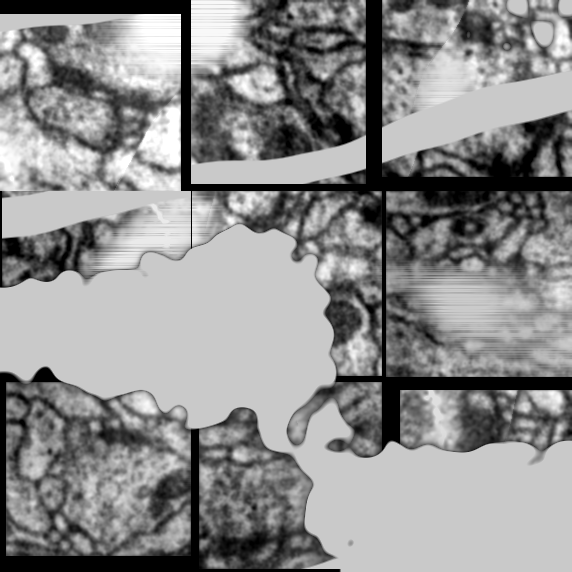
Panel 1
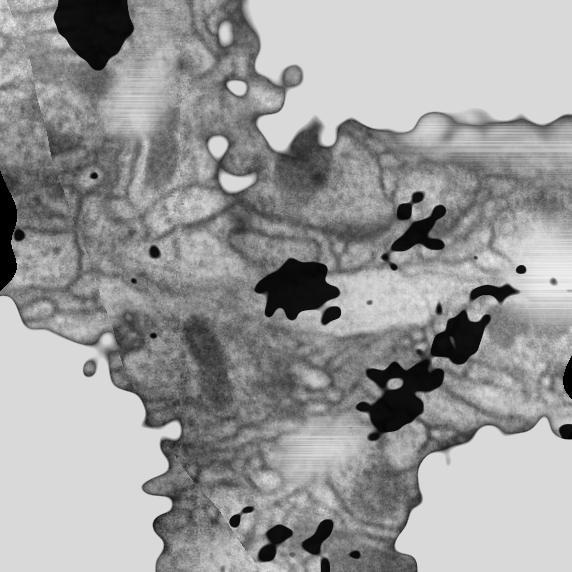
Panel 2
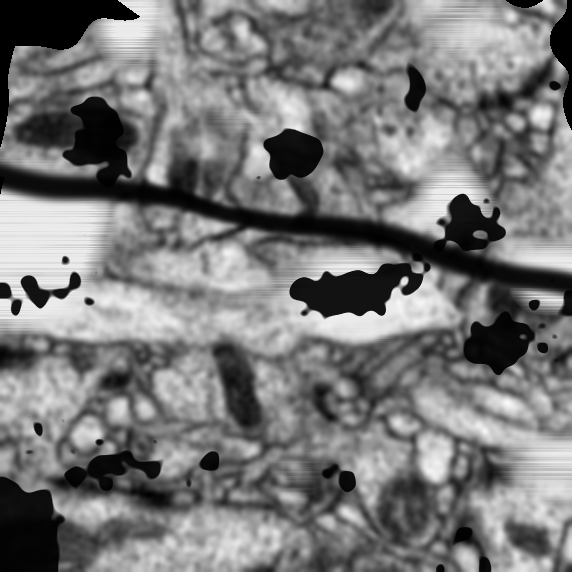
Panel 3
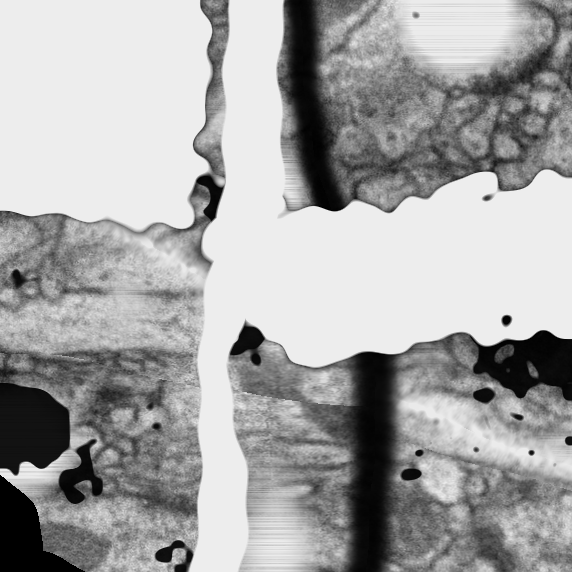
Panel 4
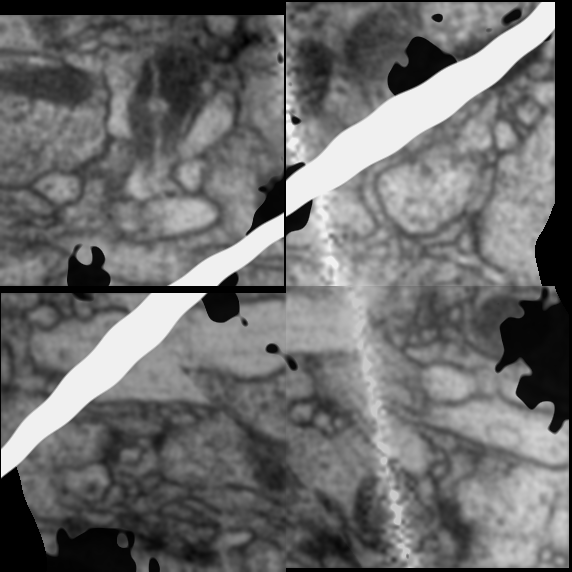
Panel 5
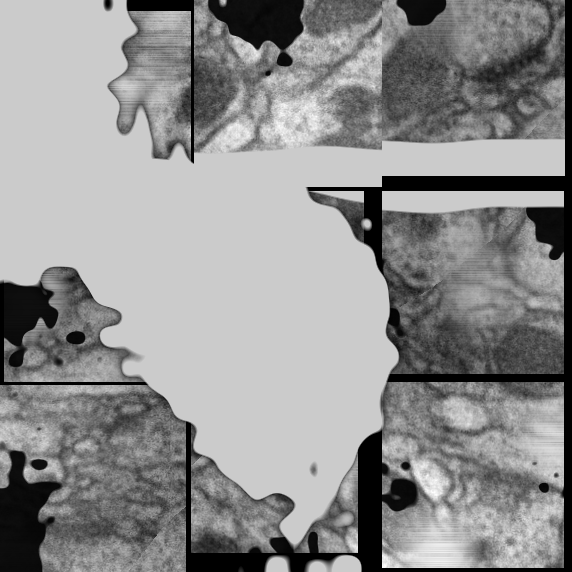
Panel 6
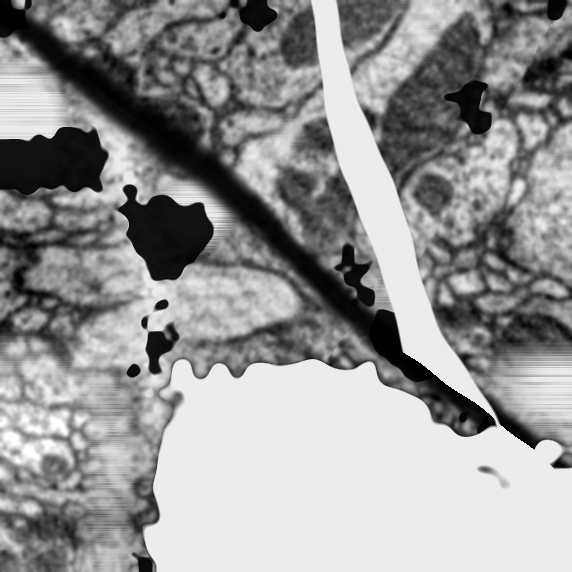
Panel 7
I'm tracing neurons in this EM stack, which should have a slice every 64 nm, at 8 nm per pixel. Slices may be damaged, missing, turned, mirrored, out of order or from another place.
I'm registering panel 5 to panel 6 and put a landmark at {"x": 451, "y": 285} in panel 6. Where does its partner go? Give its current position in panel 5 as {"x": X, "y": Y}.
{"x": 417, "y": 260}

